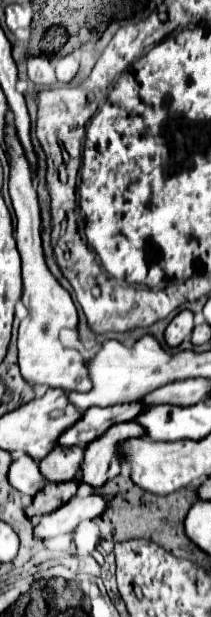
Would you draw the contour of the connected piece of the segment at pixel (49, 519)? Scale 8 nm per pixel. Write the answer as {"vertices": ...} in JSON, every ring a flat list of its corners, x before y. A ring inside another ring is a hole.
{"vertices":[[90,494,86,498,74,496,68,500,60,510,54,510,52,514,44,514,40,520,36,520,34,536,36,538,54,538,58,534,66,534,74,530,82,520,92,520,100,516,108,508,108,498,104,494]]}

